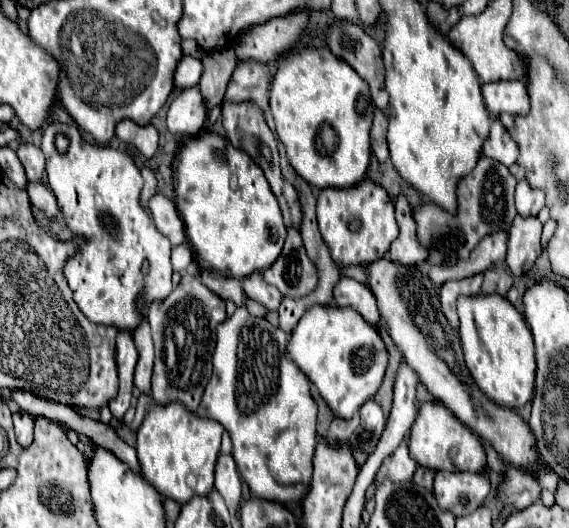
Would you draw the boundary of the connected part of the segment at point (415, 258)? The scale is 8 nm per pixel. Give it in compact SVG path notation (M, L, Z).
M400 194L396 198L396 220L400 226L400 236L390 246L390 258L400 264L418 264L426 258L424 250L420 250L420 244L416 240L416 224L412 218L412 208L408 200Z

